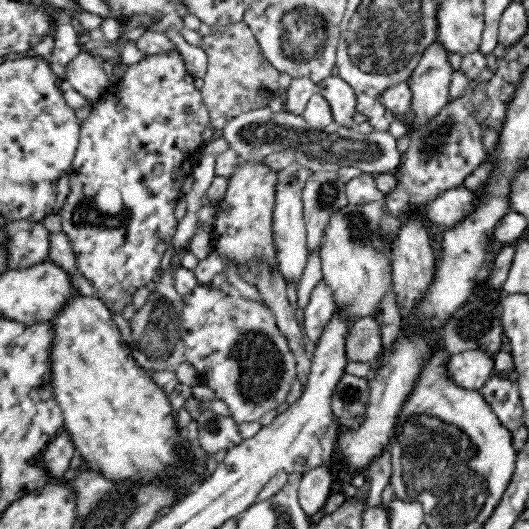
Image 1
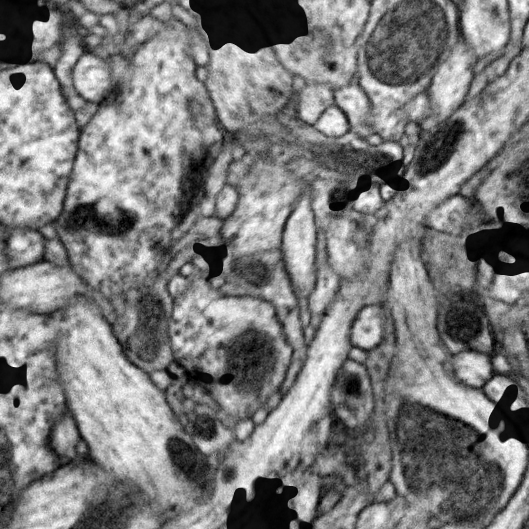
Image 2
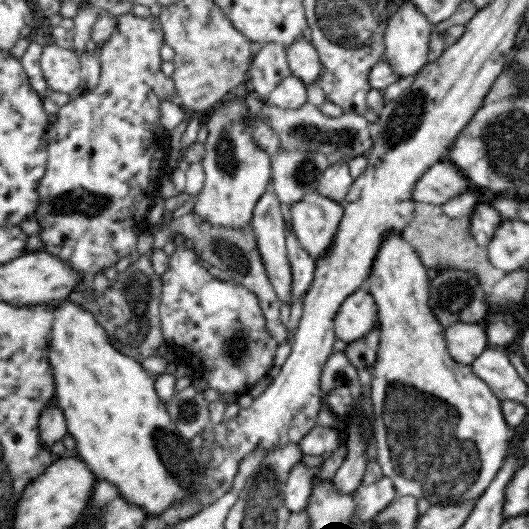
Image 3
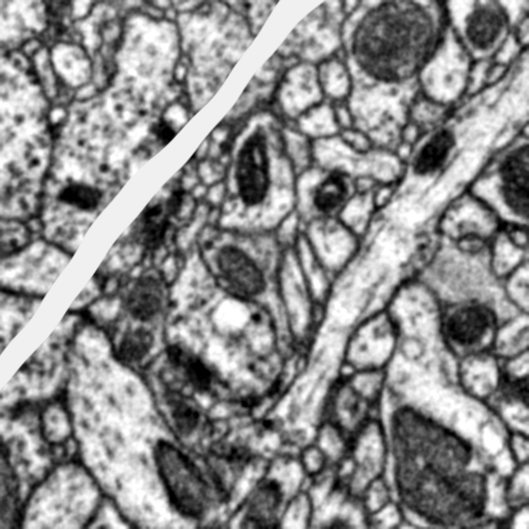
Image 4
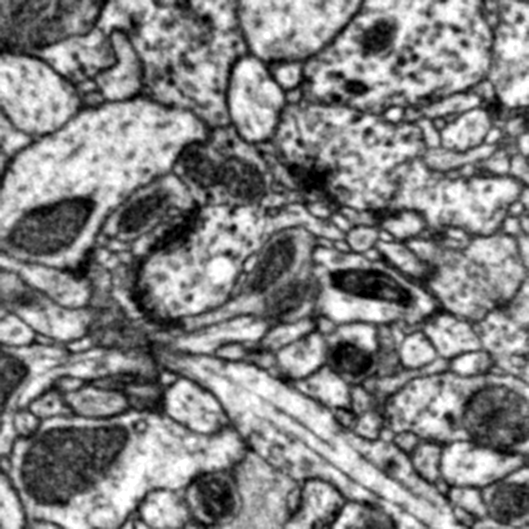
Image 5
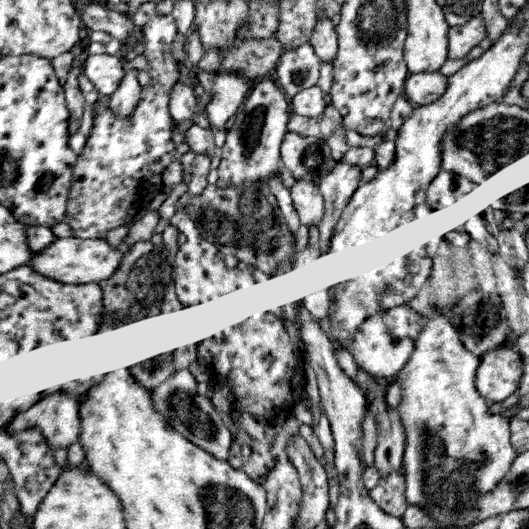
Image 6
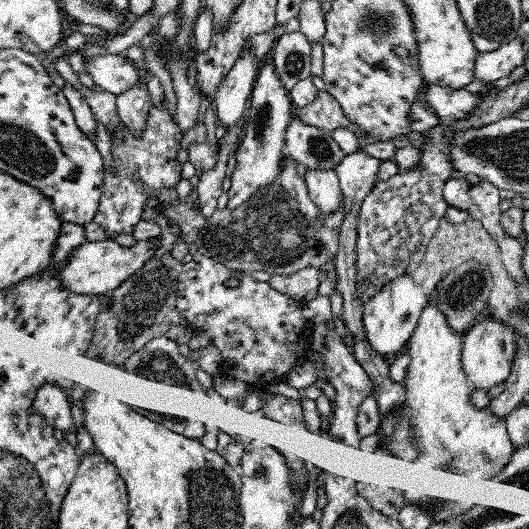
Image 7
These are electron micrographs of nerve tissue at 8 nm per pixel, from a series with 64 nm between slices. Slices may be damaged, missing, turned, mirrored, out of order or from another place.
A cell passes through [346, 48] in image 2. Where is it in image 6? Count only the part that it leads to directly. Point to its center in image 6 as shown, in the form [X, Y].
[304, 0]

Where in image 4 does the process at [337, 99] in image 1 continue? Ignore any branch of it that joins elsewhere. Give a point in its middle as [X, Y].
[335, 85]

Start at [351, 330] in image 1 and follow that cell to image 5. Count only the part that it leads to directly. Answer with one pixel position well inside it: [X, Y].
[195, 408]

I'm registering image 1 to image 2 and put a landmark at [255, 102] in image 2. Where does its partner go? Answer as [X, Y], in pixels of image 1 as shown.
[246, 101]

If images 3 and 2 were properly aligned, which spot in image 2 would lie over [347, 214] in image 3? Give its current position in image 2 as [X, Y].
[373, 229]

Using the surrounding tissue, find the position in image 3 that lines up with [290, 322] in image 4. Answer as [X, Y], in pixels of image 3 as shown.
[280, 303]

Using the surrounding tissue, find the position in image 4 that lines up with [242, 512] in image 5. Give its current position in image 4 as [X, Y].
[477, 296]

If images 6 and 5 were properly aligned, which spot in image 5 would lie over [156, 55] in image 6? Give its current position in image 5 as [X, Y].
[470, 193]

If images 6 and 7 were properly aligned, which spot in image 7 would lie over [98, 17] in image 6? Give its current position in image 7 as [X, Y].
[89, 12]

